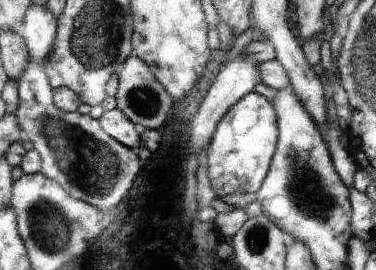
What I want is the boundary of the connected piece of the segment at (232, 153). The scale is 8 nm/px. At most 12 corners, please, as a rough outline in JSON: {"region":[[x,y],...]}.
{"region":[[252,91],[216,126],[216,197],[258,190],[279,142],[274,102]]}

